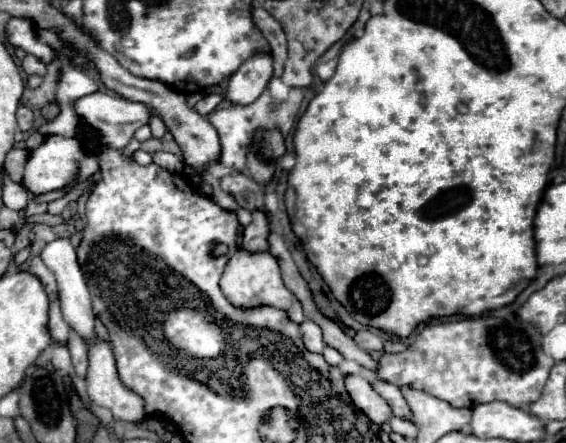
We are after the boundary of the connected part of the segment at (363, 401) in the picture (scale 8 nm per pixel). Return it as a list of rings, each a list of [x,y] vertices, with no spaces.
[[[348,375],[346,387],[348,387],[348,393],[352,395],[352,401],[356,403],[356,407],[360,407],[374,423],[382,425],[382,423],[390,421],[390,417],[392,417],[390,405],[372,389],[368,379],[364,379],[360,375]]]

